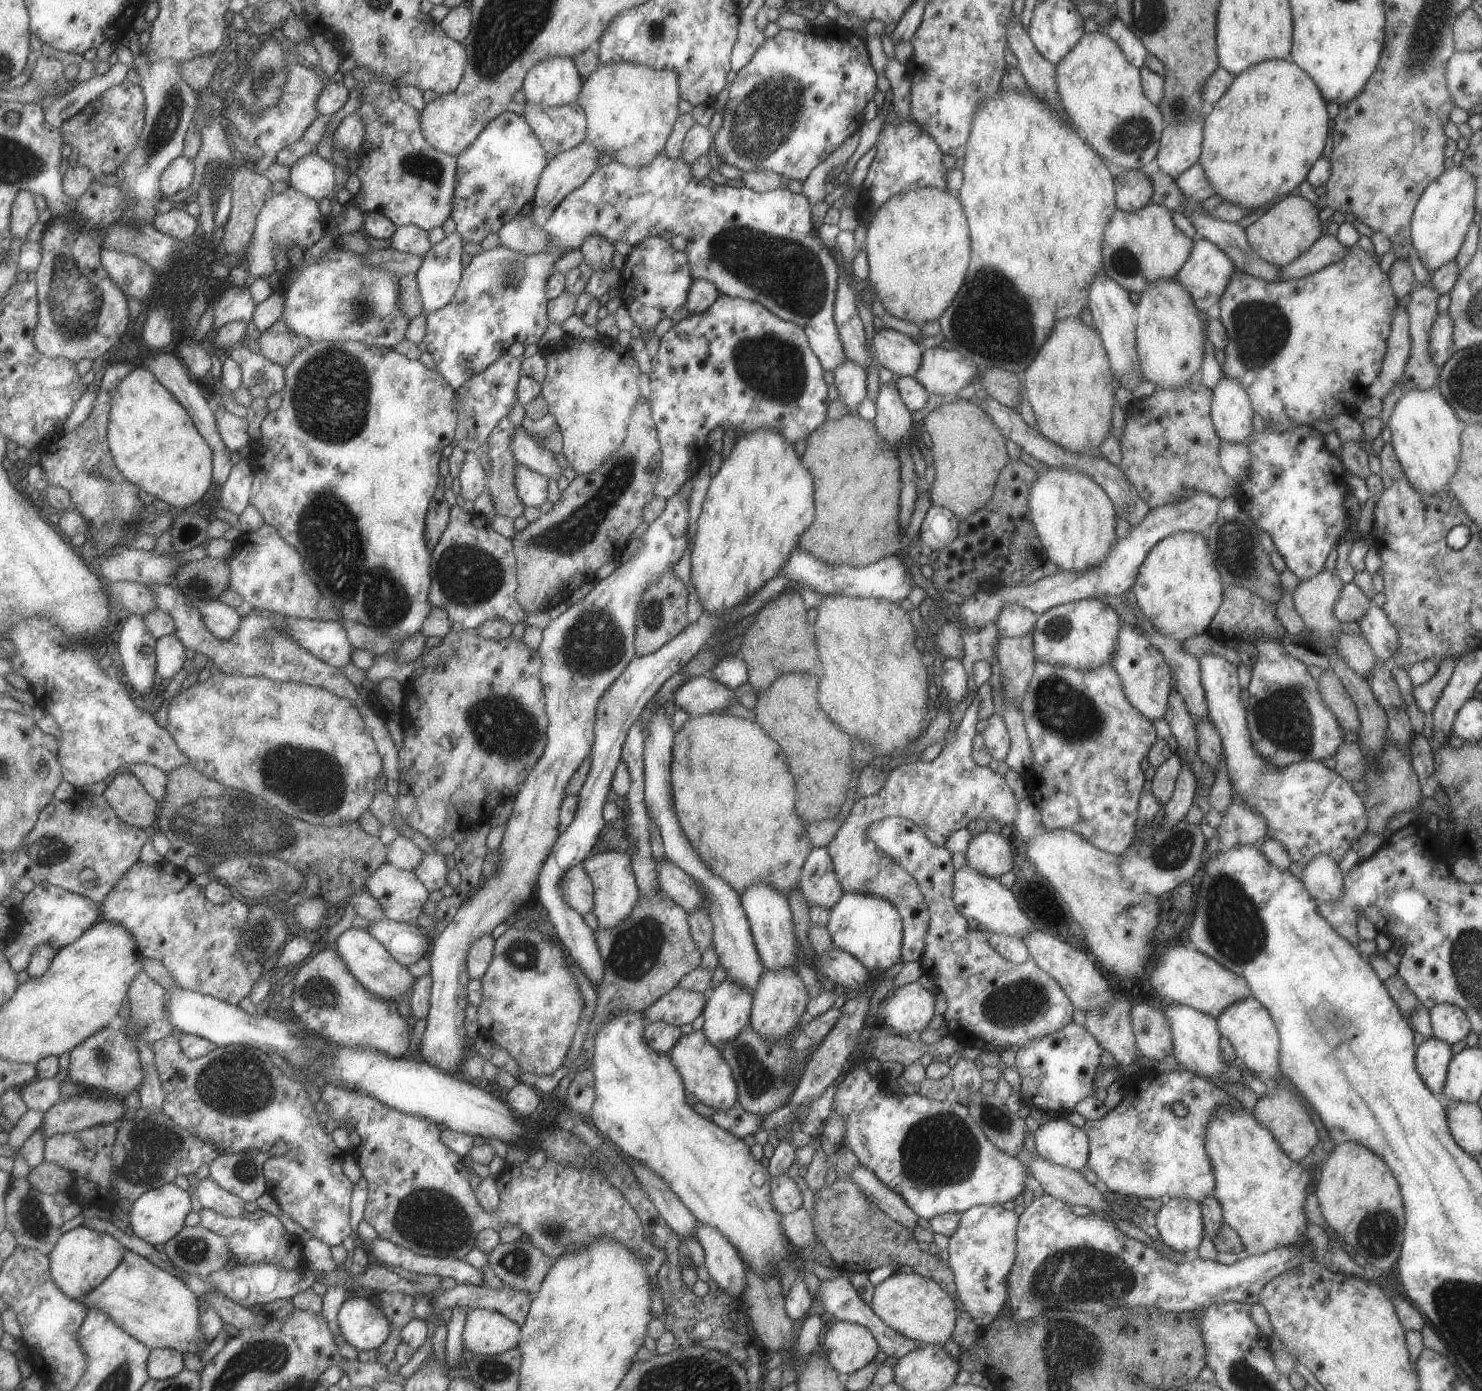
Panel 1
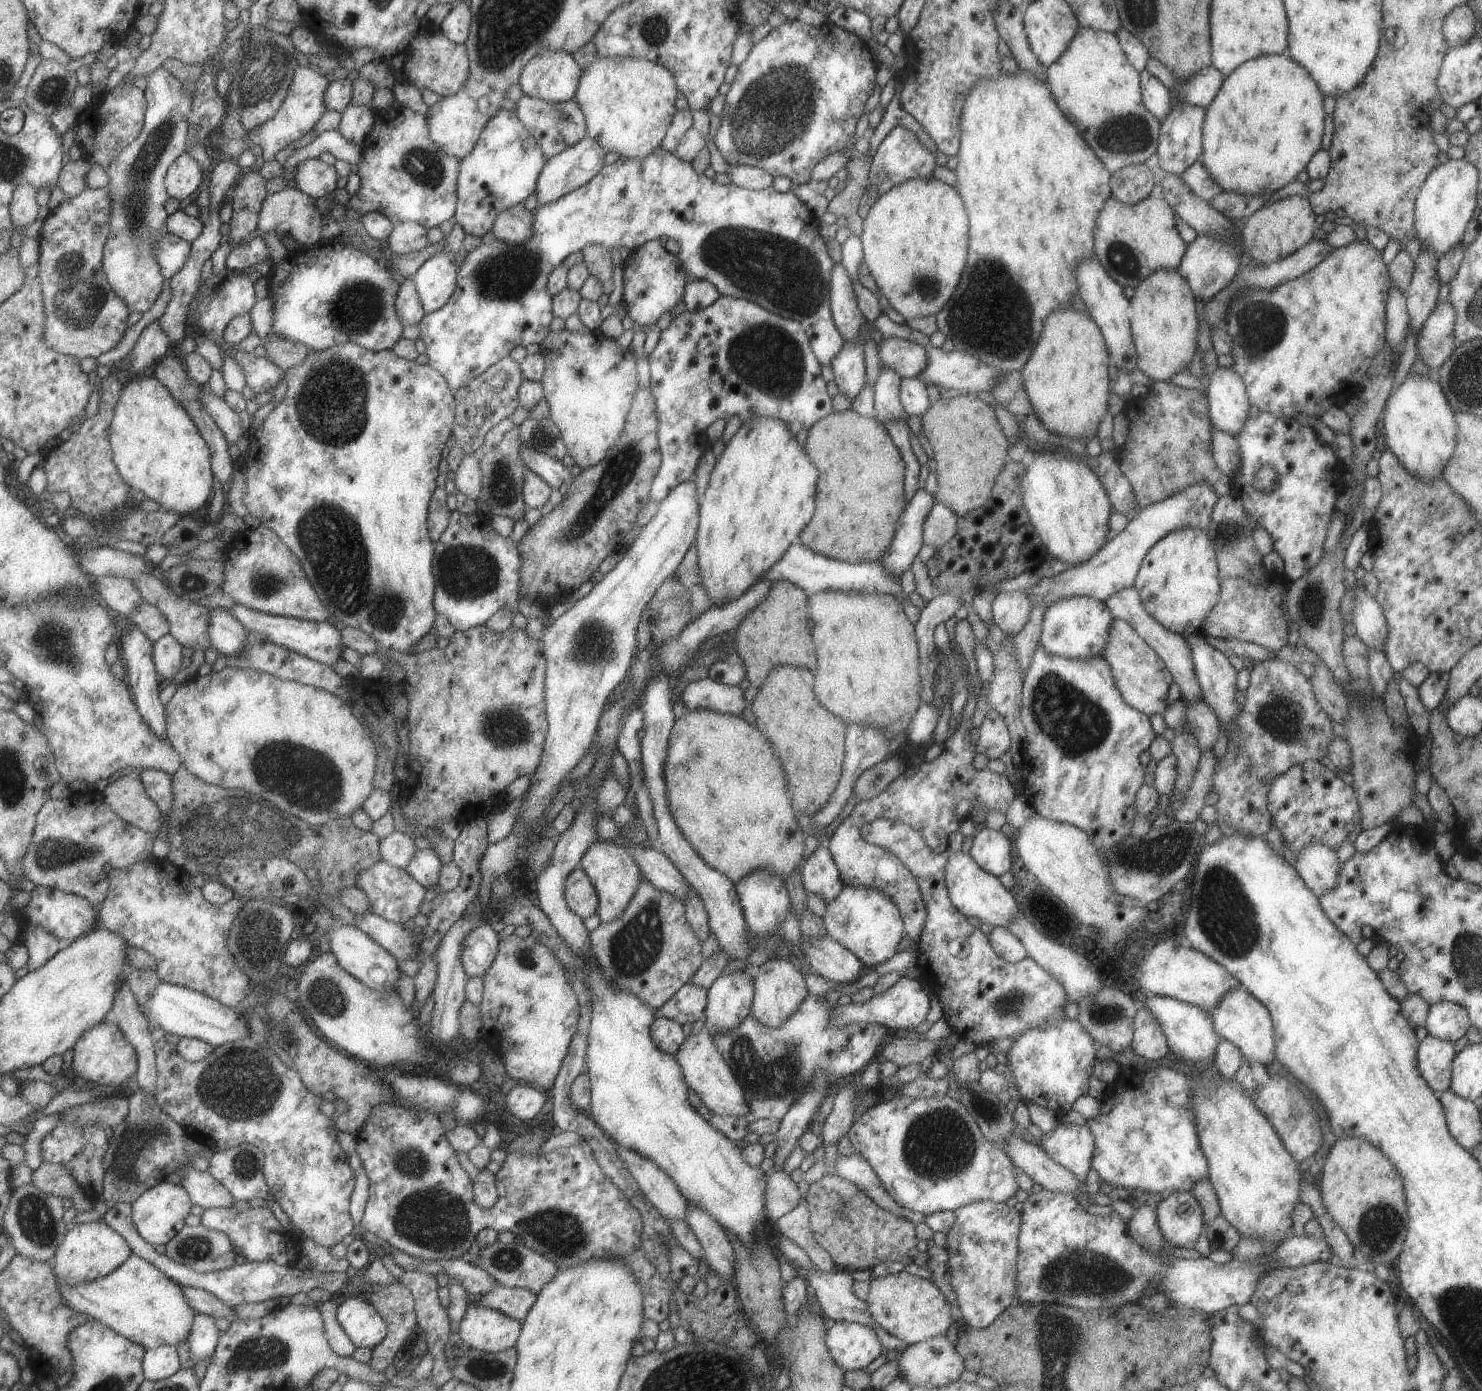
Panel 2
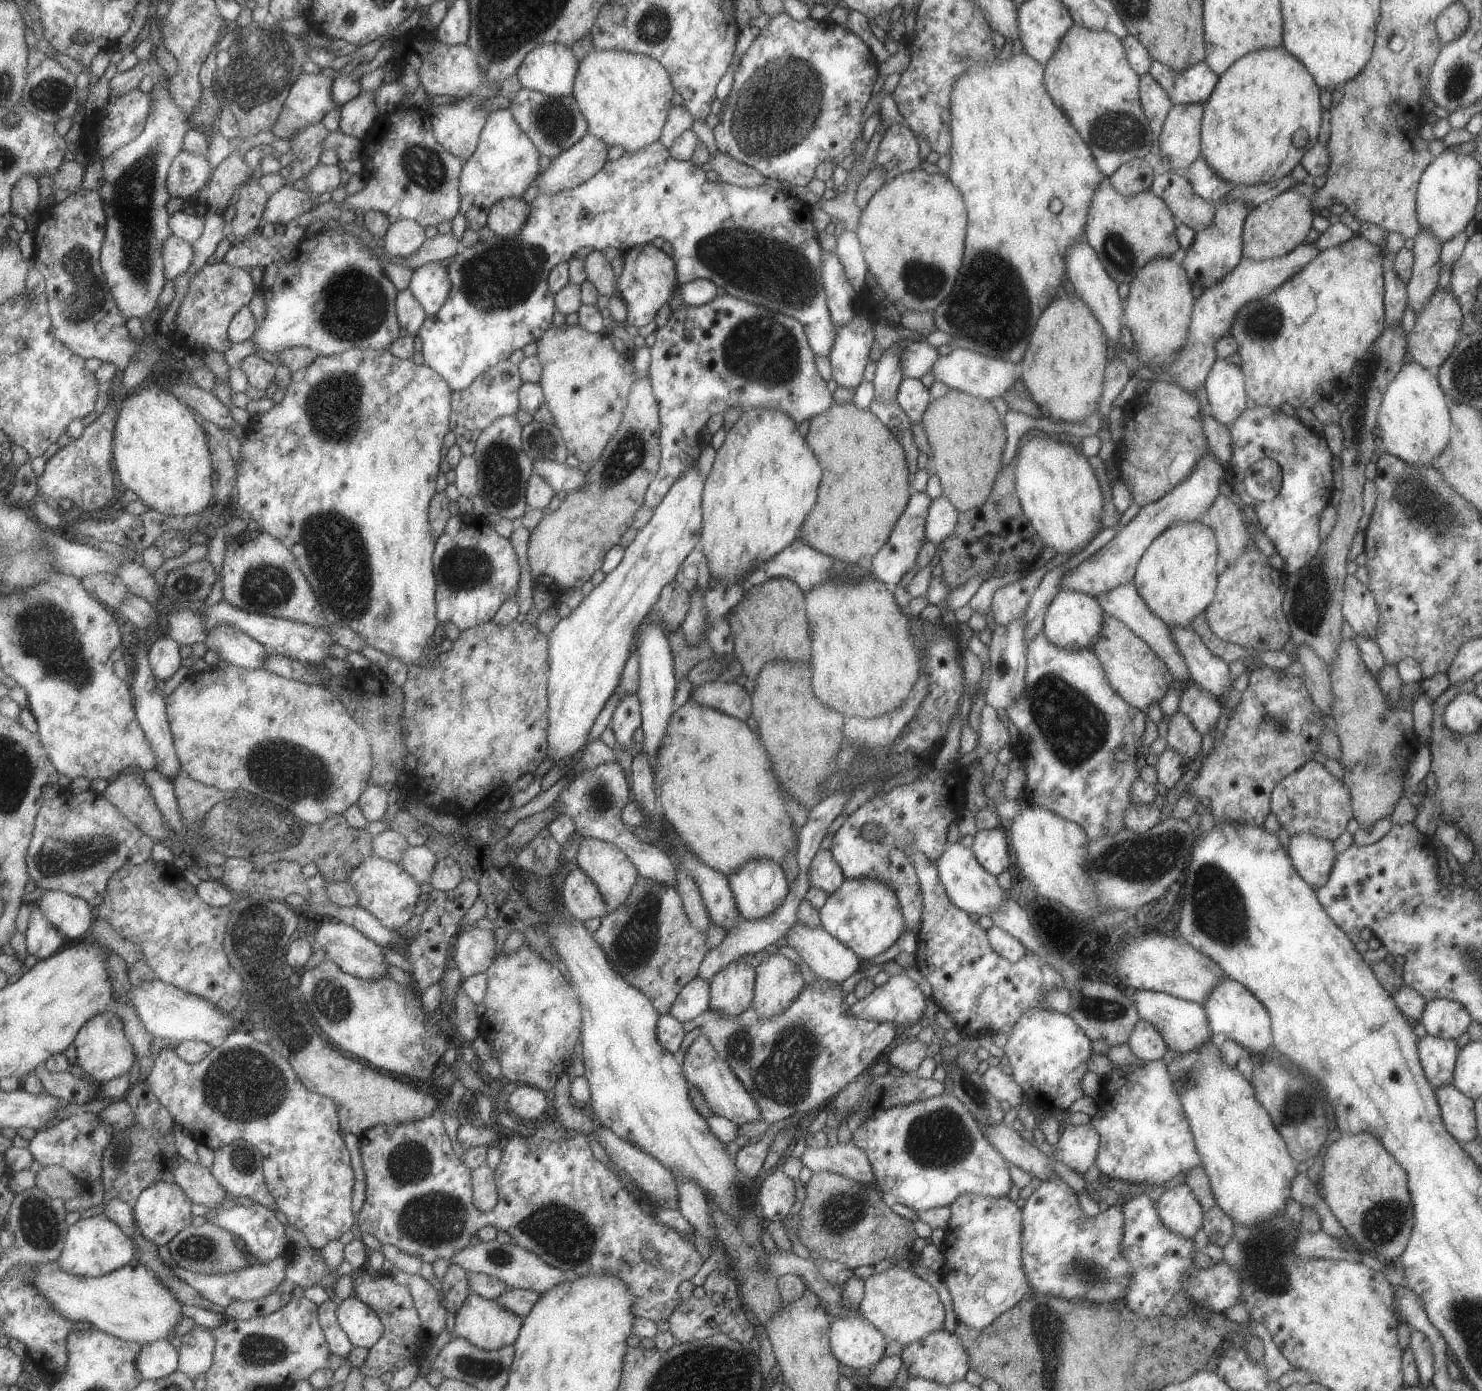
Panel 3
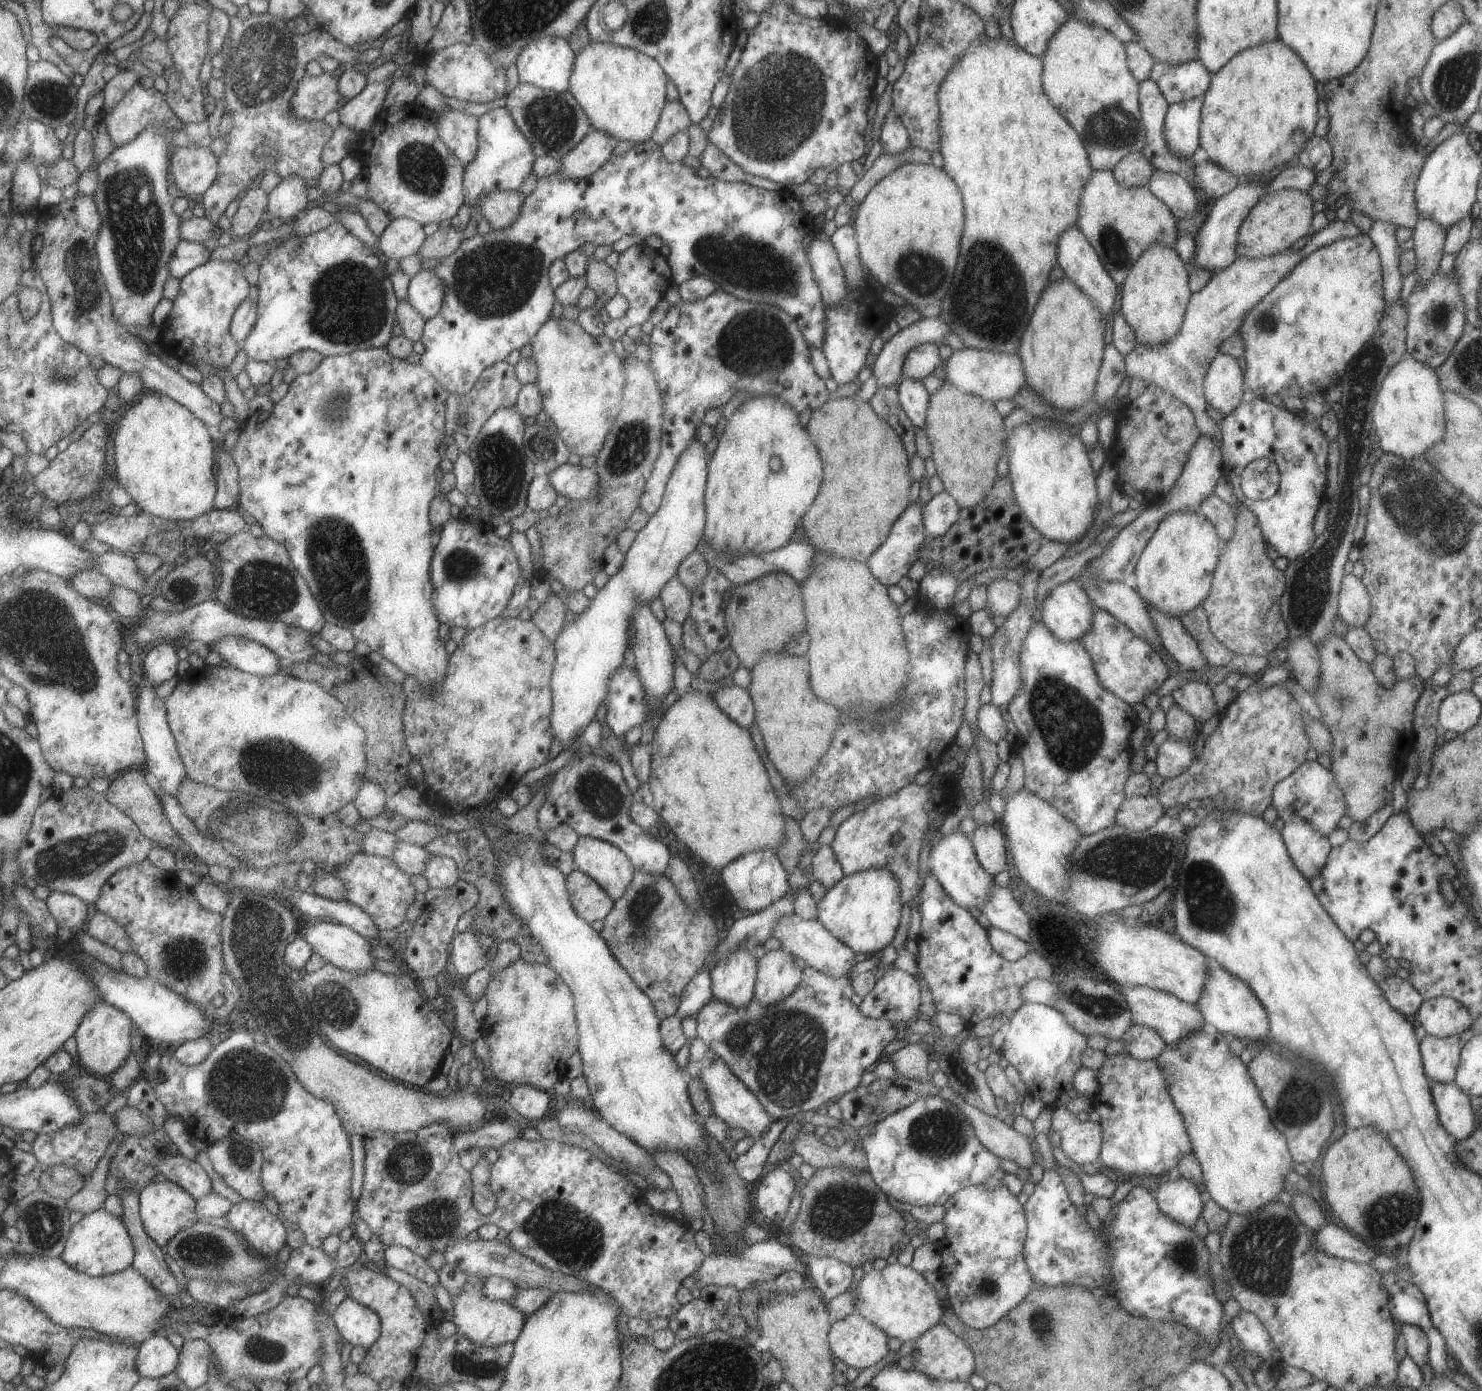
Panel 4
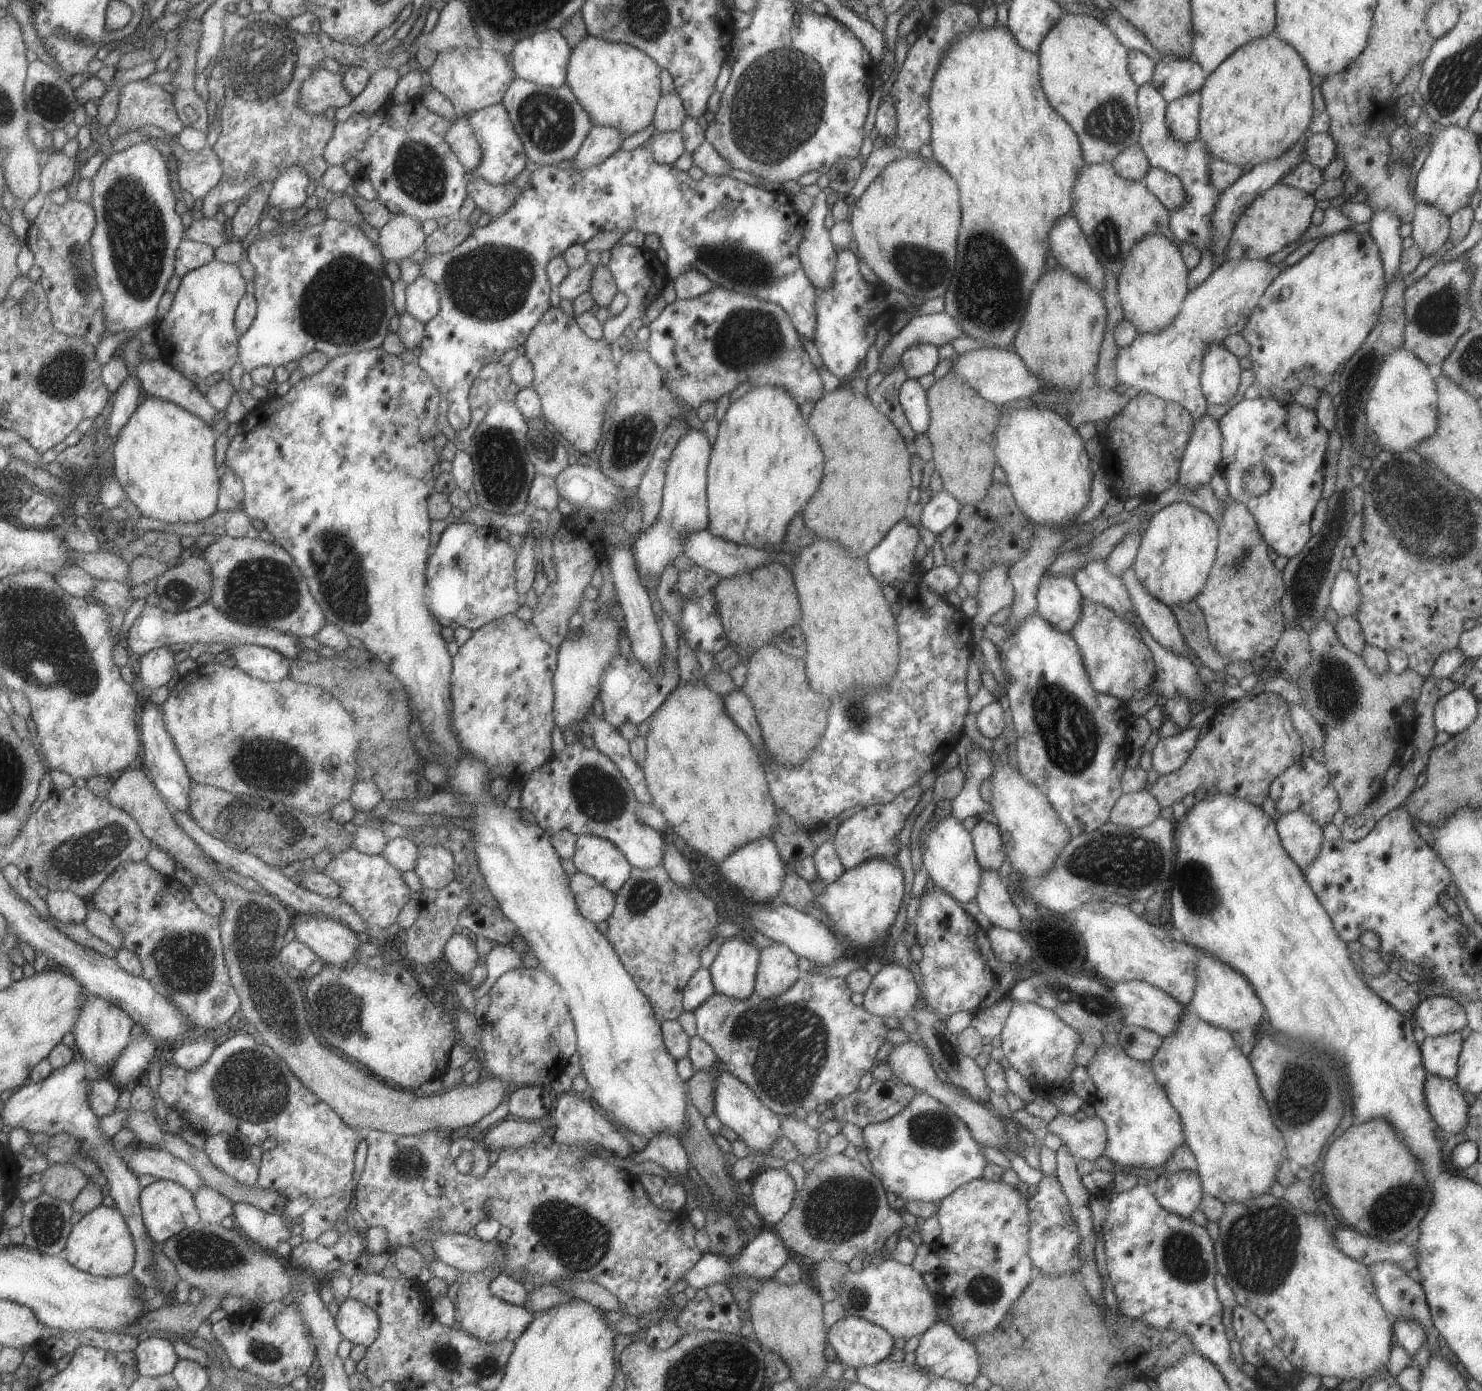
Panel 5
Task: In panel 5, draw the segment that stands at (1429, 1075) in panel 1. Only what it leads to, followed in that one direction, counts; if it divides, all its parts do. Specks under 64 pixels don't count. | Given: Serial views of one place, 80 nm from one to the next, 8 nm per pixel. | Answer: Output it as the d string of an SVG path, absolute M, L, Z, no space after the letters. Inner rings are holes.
M1459 1032L1436 1037L1426 1035L1420 1045L1426 1072L1442 1079L1455 1078L1461 1045Z

